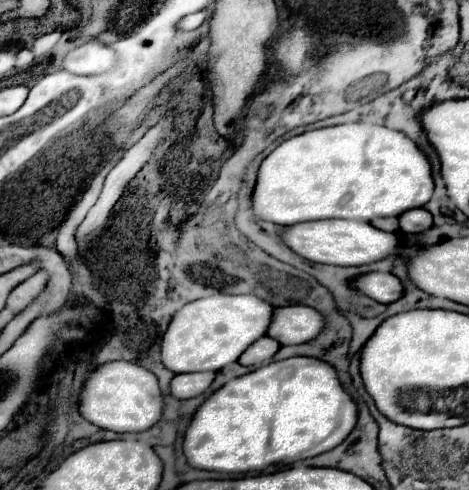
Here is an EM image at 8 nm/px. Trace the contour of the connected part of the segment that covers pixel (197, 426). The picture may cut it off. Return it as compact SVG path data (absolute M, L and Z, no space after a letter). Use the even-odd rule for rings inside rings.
M294 356L280 362L270 362L268 366L238 376L212 392L196 408L184 434L182 450L188 466L230 474L262 470L276 462L294 464L298 460L318 456L338 446L356 426L356 414L356 404L340 386L336 370L330 364L316 358Z

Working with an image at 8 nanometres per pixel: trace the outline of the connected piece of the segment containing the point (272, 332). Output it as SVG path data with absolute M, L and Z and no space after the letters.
M278 306L272 312L272 322L266 336L274 338L282 346L304 344L316 338L324 328L324 318L310 306Z

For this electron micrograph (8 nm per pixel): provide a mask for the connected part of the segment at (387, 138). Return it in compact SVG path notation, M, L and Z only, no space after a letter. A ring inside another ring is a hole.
M354 122L308 130L276 146L258 168L256 186L252 192L252 210L256 210L256 218L264 218L266 222L280 226L322 218L350 218L370 222L378 216L396 216L384 212L402 214L412 208L422 208L430 200L432 192L434 182L430 176L430 164L406 134L370 122Z

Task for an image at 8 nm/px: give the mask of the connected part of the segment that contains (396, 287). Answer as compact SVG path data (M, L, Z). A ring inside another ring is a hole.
M368 272L362 276L356 276L350 286L376 302L390 304L402 296L402 284L400 280L390 272Z

